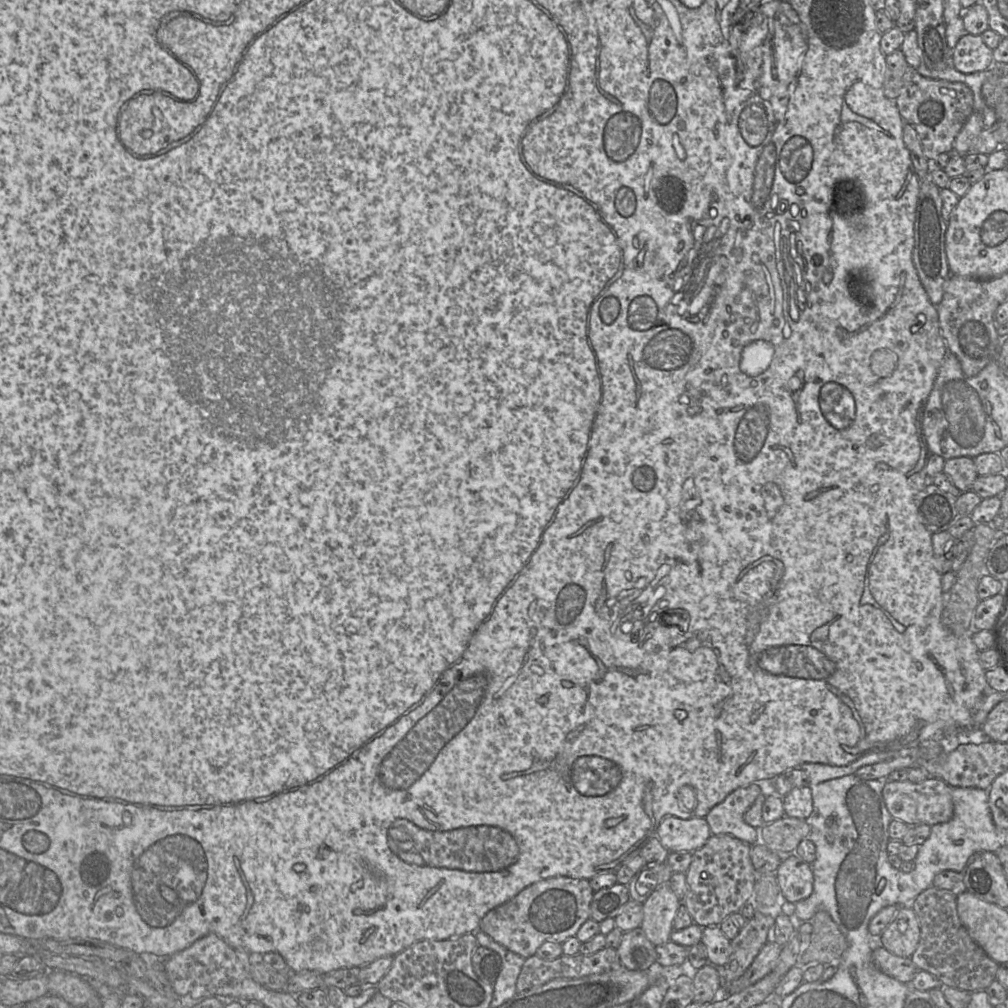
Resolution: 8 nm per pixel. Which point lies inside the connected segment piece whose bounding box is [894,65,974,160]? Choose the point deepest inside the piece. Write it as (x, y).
(937, 109)

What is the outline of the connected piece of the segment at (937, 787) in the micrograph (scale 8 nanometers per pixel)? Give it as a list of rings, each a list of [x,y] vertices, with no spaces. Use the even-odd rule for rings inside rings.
[[[929,776],[920,783],[906,781],[884,782],[882,795],[885,805],[894,819],[906,823],[908,826],[919,824],[935,825],[949,821],[954,815],[954,803],[952,799],[952,787],[944,780]]]

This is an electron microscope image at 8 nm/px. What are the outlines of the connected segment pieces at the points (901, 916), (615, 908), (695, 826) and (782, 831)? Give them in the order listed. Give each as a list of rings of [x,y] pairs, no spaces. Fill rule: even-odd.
[[[900,906],[880,937],[882,947],[890,953],[911,958],[920,940],[920,924],[912,907]]]
[[[618,882],[595,891],[590,903],[590,918],[600,923],[606,918],[615,918],[630,899],[627,886]]]
[[[666,816],[656,830],[656,837],[669,852],[693,853],[701,848],[711,835],[704,817],[682,819]]]
[[[789,817],[765,824],[759,829],[759,841],[780,855],[795,853],[798,844],[808,838],[810,826],[805,819]]]

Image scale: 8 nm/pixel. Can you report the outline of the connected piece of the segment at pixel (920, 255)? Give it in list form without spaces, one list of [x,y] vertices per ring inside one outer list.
[[[923,179],[920,181],[920,192],[916,208],[912,260],[928,298],[934,306],[941,302],[943,285],[947,278],[952,275],[945,249],[946,230],[947,222],[942,216],[940,188],[931,179]]]

